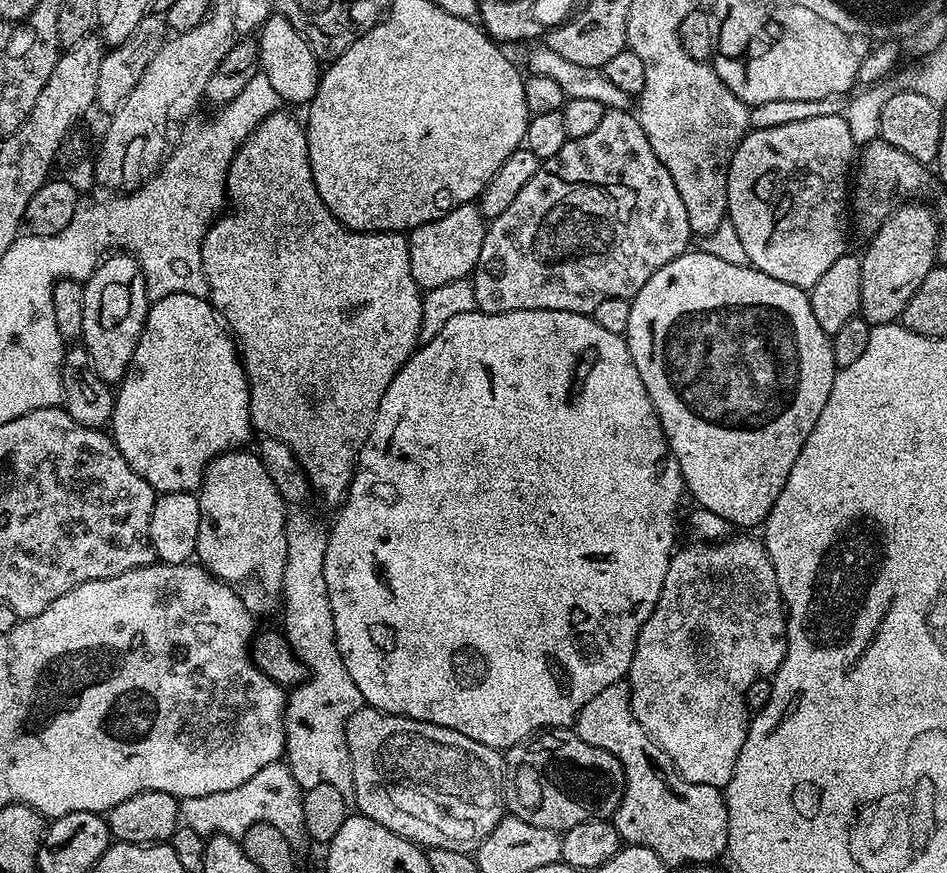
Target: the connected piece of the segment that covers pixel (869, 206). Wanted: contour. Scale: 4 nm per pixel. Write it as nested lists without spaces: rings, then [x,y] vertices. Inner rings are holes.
[[[877,138],[871,140],[869,144],[863,145],[858,152],[858,167],[854,172],[854,187],[850,192],[850,216],[854,221],[855,231],[857,228],[858,231],[865,232],[865,234],[877,232],[882,226],[882,222],[888,217],[889,211],[897,207],[896,196],[904,196],[900,198],[919,197],[916,195],[928,184],[928,171],[929,169],[925,165],[910,158],[910,154],[902,154],[902,150],[898,150],[898,146],[890,146],[890,142]]]

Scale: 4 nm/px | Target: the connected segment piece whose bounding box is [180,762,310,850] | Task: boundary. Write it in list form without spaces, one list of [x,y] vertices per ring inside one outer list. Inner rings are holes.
[[[277,762],[270,766],[265,766],[263,770],[258,770],[254,778],[249,778],[247,782],[242,782],[242,786],[234,786],[234,790],[222,790],[214,794],[202,794],[202,798],[186,798],[180,801],[180,819],[183,827],[194,830],[202,837],[210,836],[235,836],[243,838],[246,830],[258,822],[266,822],[270,826],[282,830],[282,838],[290,842],[293,850],[301,850],[309,847],[308,831],[304,821],[304,792],[298,786],[294,774],[288,769],[287,763]]]

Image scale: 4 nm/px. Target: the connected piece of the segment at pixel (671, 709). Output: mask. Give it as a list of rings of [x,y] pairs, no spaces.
[[[752,534],[729,535],[719,542],[692,542],[689,548],[681,547],[673,551],[672,561],[666,570],[666,582],[662,586],[662,594],[642,630],[638,634],[638,642],[634,650],[632,665],[626,677],[632,688],[632,709],[634,718],[646,730],[646,734],[667,754],[670,762],[680,771],[680,776],[695,784],[714,786],[721,790],[727,788],[734,774],[734,766],[738,762],[738,754],[742,754],[742,742],[746,742],[746,734],[750,723],[750,709],[746,702],[746,694],[754,682],[771,677],[780,669],[782,658],[786,654],[786,609],[784,599],[778,590],[778,578],[774,574],[774,566],[770,562],[768,552],[764,549],[763,539],[752,537]]]

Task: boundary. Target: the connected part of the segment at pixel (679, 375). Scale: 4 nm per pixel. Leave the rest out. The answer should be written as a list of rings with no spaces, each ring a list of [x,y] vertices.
[[[689,250],[666,262],[666,266],[654,273],[650,282],[646,282],[646,286],[631,297],[631,301],[630,326],[626,333],[630,358],[634,358],[638,374],[642,374],[650,402],[654,402],[664,437],[668,439],[668,448],[680,467],[687,495],[692,495],[699,507],[718,514],[729,526],[737,524],[740,527],[737,529],[752,530],[755,524],[756,527],[763,525],[774,502],[778,502],[778,494],[782,494],[782,486],[786,486],[786,478],[790,478],[790,470],[806,438],[810,438],[810,430],[814,430],[814,422],[818,422],[818,417],[822,415],[838,371],[831,339],[814,319],[808,292],[798,286],[790,286],[790,282],[778,282],[778,278],[770,278],[770,274],[762,274],[748,264],[722,262],[722,258],[714,258],[714,254],[709,252]]]

